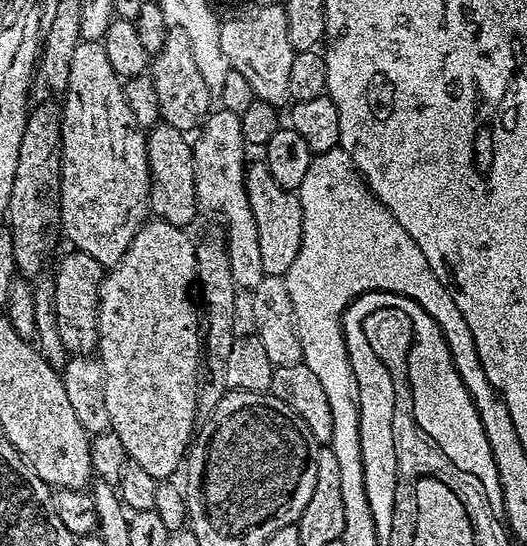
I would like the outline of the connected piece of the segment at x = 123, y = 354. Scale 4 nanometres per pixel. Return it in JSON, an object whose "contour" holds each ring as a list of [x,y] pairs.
{"contour":[[[150,219],[142,224],[135,234],[131,246],[123,254],[118,264],[112,265],[102,275],[101,286],[98,292],[98,340],[96,351],[105,368],[105,393],[107,394],[107,414],[111,431],[119,434],[123,441],[126,457],[132,463],[143,466],[147,474],[151,474],[159,482],[172,477],[173,471],[181,464],[185,451],[189,448],[189,439],[193,436],[193,423],[199,420],[197,415],[197,386],[199,383],[199,369],[203,364],[203,328],[199,323],[199,308],[195,303],[195,281],[197,279],[197,250],[194,237],[188,236],[185,228],[176,228],[168,224],[166,220]]]}

